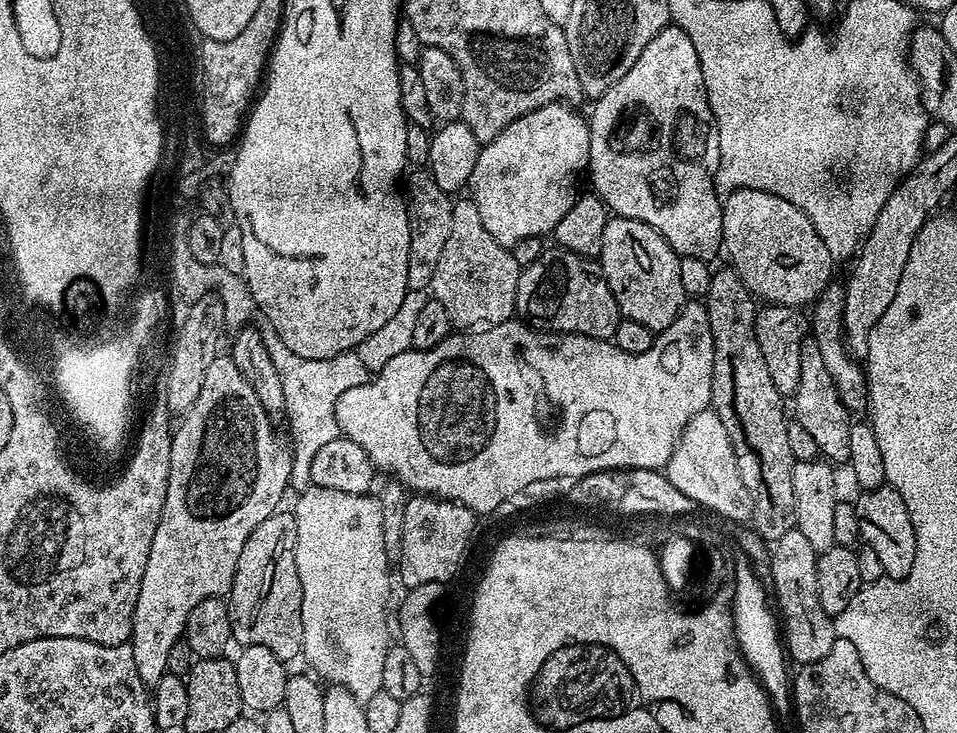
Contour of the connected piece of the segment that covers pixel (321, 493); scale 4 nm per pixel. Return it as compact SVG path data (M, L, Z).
M315 486L308 487L305 492L295 497L296 525L298 526L298 538L296 539L296 565L298 566L298 578L302 582L302 630L304 631L303 659L308 659L311 671L317 677L325 676L325 681L341 684L354 694L354 698L366 701L373 694L382 689L382 661L386 659L386 650L390 643L388 637L388 591L392 588L392 580L388 577L390 561L386 554L386 542L382 542L382 506L375 495L346 494L342 490L326 490Z

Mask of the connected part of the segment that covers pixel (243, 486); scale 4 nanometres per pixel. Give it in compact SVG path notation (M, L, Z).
M217 354L214 362L210 362L210 367L206 369L206 379L202 381L202 390L198 393L198 398L194 401L194 406L190 406L188 412L183 413L181 424L175 425L172 433L172 445L170 446L170 478L166 486L166 502L162 510L162 518L158 522L158 530L154 530L154 542L150 542L150 554L146 558L146 574L142 574L142 586L138 590L138 606L134 610L134 622L132 623L132 657L134 666L138 670L138 678L146 686L155 685L160 678L167 673L166 657L168 651L174 647L174 642L178 642L184 635L184 627L198 602L206 598L215 596L224 598L232 590L234 582L234 570L238 566L238 554L242 554L242 546L246 546L246 538L258 526L258 522L270 518L272 512L281 507L280 499L284 496L284 491L289 491L288 479L292 473L292 449L287 443L280 441L280 436L275 432L273 421L269 420L266 410L258 402L258 394L254 394L254 388L242 374L238 374L238 366L234 366L231 355Z

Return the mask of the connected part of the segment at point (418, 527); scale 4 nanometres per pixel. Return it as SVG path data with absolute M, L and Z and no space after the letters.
M423 494L409 495L402 522L402 550L398 561L403 587L417 588L426 586L426 582L447 585L448 580L454 579L472 544L476 520L477 513L453 500L439 500L436 496Z

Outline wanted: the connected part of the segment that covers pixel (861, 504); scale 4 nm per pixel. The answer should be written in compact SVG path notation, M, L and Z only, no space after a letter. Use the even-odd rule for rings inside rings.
M884 483L880 488L875 488L869 492L861 491L860 497L854 500L856 513L860 519L860 539L874 554L878 554L882 562L882 570L889 580L903 580L906 574L910 574L910 568L914 566L916 557L916 531L914 522L910 522L910 510L906 510L906 502L902 502L902 494L894 490L888 483Z

